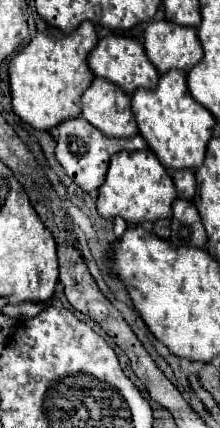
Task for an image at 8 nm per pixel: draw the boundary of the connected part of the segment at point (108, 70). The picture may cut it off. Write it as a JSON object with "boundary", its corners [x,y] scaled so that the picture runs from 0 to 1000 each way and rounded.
{"boundary":[[[495,79],[468,93],[450,93],[450,103],[405,126],[405,159],[441,182],[477,182],[477,187],[532,196],[568,220],[605,220],[632,206],[695,210],[723,187],[723,168],[677,145],[650,107],[550,79]]]}

